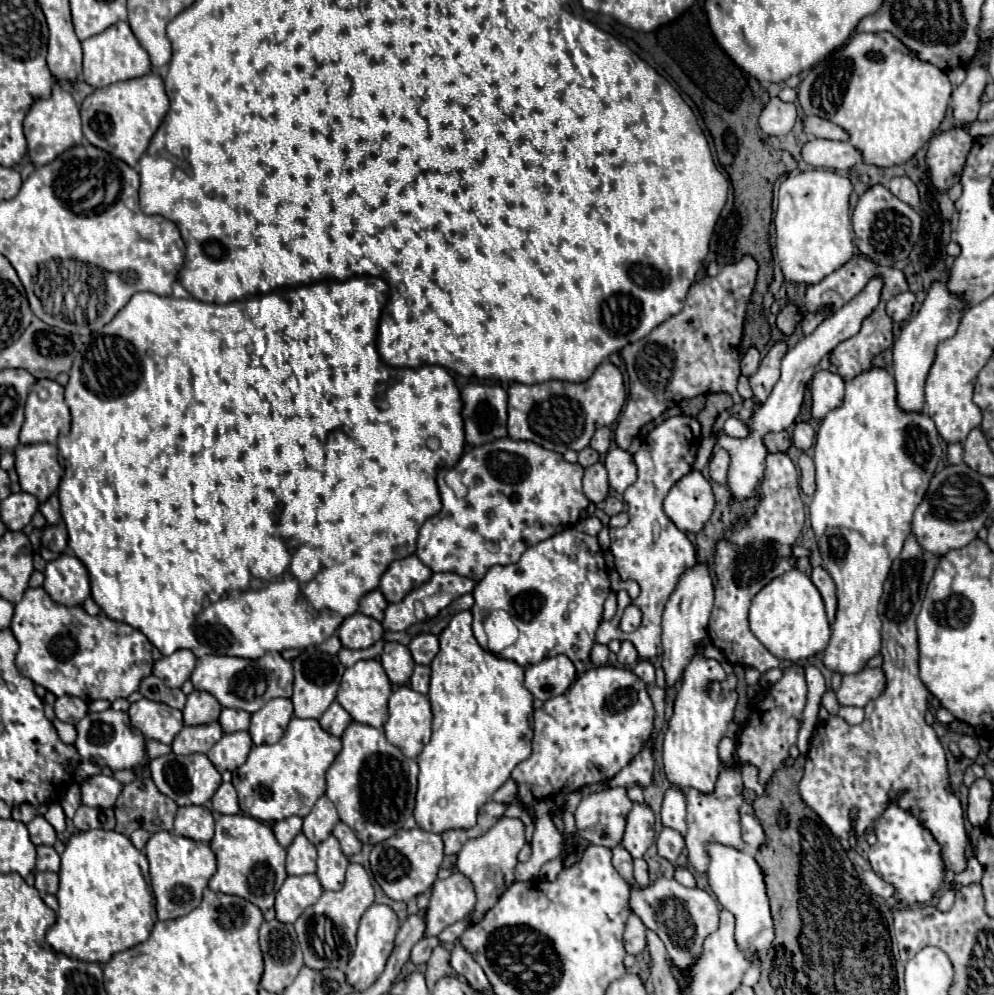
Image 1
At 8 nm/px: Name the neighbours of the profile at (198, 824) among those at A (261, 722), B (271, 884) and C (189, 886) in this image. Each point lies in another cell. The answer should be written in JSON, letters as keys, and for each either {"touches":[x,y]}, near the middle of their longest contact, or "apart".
{"A":"apart","B":{"touches":[213,830]},"C":{"touches":[189,837]}}

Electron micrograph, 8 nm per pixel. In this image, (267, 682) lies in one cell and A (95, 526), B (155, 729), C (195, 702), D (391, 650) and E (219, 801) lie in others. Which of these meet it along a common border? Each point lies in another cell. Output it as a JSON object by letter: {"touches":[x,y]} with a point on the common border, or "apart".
{"A":{"touches":[239,657]},"B":"apart","C":{"touches":[211,695]},"D":"apart","E":"apart"}

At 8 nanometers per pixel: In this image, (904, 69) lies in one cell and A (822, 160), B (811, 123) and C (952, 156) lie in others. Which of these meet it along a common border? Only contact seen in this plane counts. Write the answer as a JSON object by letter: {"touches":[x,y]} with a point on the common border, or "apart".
{"A":{"touches":[857,150]},"B":{"touches":[829,121]},"C":{"touches":[933,136]}}

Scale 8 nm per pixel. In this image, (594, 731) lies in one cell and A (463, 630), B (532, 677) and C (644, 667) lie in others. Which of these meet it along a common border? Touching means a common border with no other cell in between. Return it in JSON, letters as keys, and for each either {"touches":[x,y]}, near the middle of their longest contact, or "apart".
{"A":{"touches":[531,744]},"B":{"touches":[563,692]},"C":{"touches":[639,677]}}

